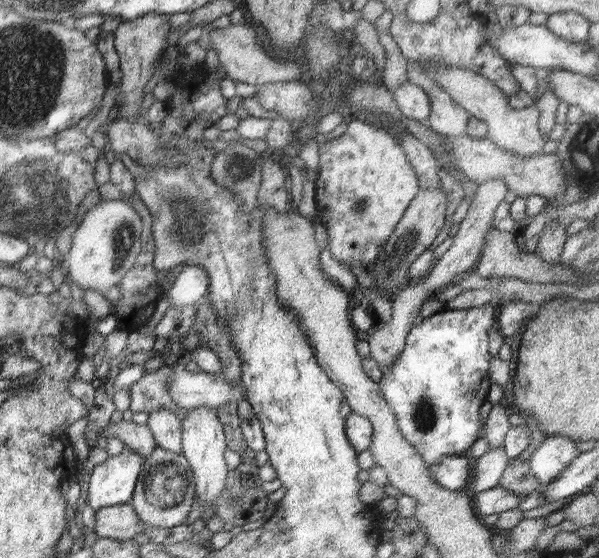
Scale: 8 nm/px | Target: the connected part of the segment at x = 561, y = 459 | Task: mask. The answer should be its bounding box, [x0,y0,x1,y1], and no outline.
[526,436,580,485]

